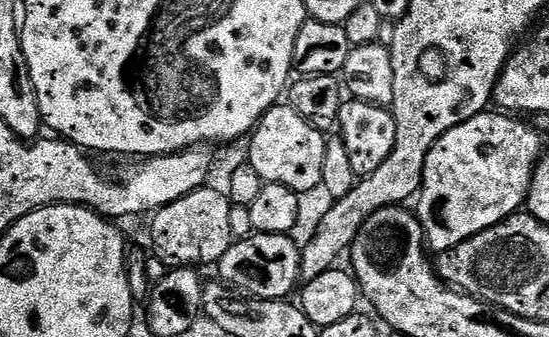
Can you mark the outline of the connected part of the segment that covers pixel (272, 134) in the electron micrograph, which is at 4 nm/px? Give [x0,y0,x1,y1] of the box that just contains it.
[246,104,327,196]

